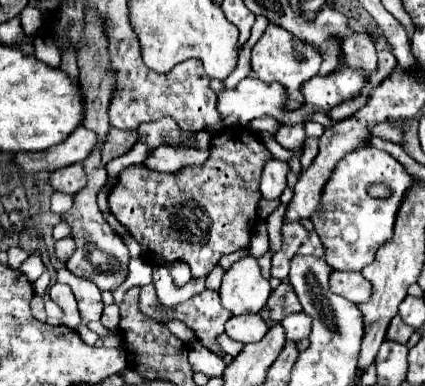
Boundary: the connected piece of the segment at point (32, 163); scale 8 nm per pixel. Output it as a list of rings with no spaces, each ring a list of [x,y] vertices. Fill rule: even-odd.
[[[78,126],[66,140],[60,144],[44,150],[44,152],[20,152],[16,154],[16,162],[26,172],[40,172],[40,170],[58,170],[88,158],[88,154],[96,148],[98,134],[90,132],[84,126]]]

